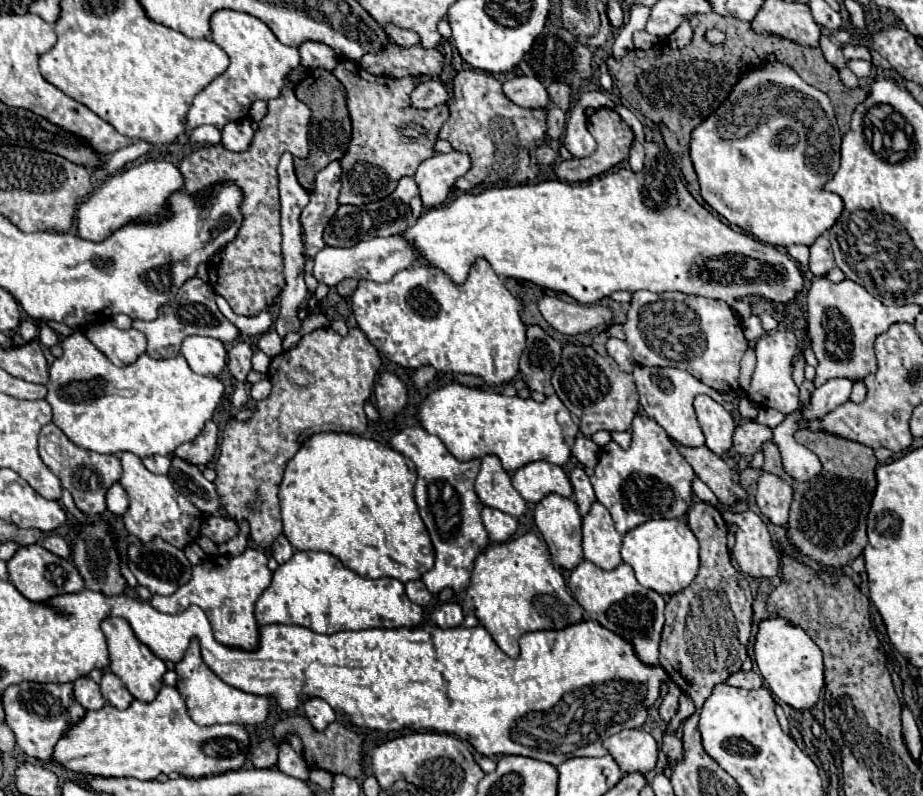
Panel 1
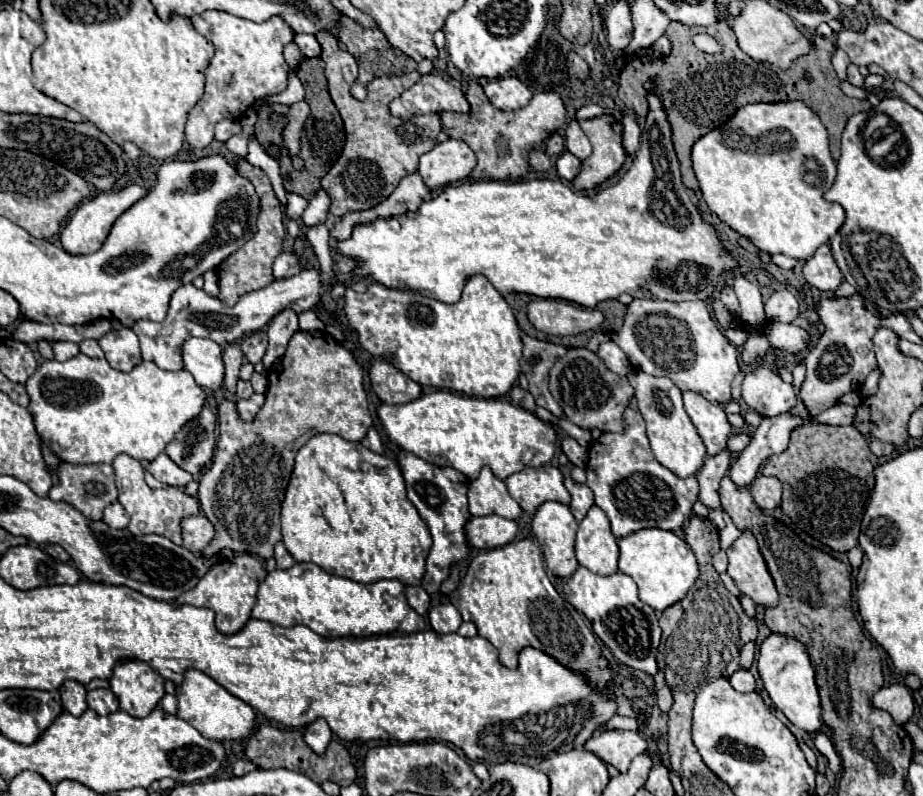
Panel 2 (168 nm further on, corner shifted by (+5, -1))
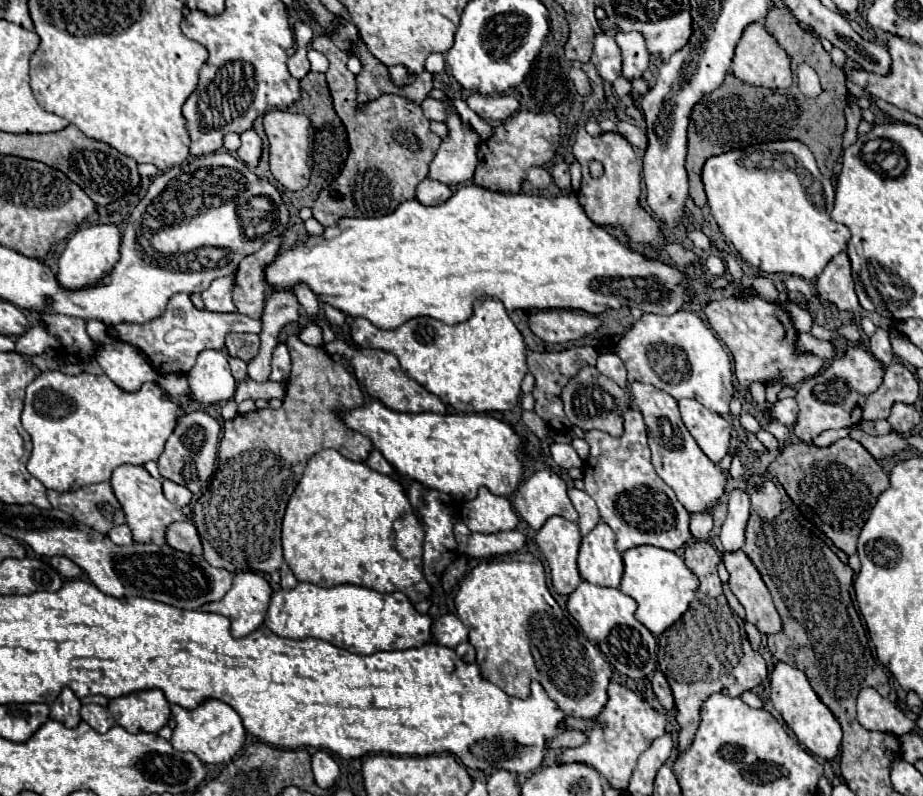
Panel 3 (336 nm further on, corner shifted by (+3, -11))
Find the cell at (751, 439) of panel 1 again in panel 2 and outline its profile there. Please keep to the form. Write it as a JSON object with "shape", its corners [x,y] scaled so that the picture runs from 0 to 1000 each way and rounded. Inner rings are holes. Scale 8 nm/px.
{"shape":[[[781,567],[775,574],[766,574],[764,584],[759,587],[759,594],[755,594],[757,604],[757,629],[766,639],[781,639],[779,632],[779,604],[788,597],[788,587],[792,582],[792,569]]]}

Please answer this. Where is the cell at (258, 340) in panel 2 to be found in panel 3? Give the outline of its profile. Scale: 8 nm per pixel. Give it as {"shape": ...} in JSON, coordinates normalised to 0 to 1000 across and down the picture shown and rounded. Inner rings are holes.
{"shape":[[[248,418],[246,421],[246,441],[250,448],[259,448],[265,456],[276,451],[281,446],[283,426],[281,421],[270,421],[270,418]]]}

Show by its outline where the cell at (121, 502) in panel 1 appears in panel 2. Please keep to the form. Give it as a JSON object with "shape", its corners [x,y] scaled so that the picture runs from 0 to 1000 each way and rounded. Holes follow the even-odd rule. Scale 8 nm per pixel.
{"shape":[[[122,632],[114,639],[112,655],[120,662],[120,665],[135,665],[140,657],[140,647],[135,644],[135,639],[129,632]]]}

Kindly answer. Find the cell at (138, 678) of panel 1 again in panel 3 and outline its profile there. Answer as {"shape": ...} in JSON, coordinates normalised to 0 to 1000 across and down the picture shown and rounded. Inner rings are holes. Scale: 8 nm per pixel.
{"shape":[[[159,866],[120,878],[118,893],[122,896],[127,911],[138,916],[140,921],[151,918],[170,921],[181,908],[185,886],[179,878],[177,868]]]}

